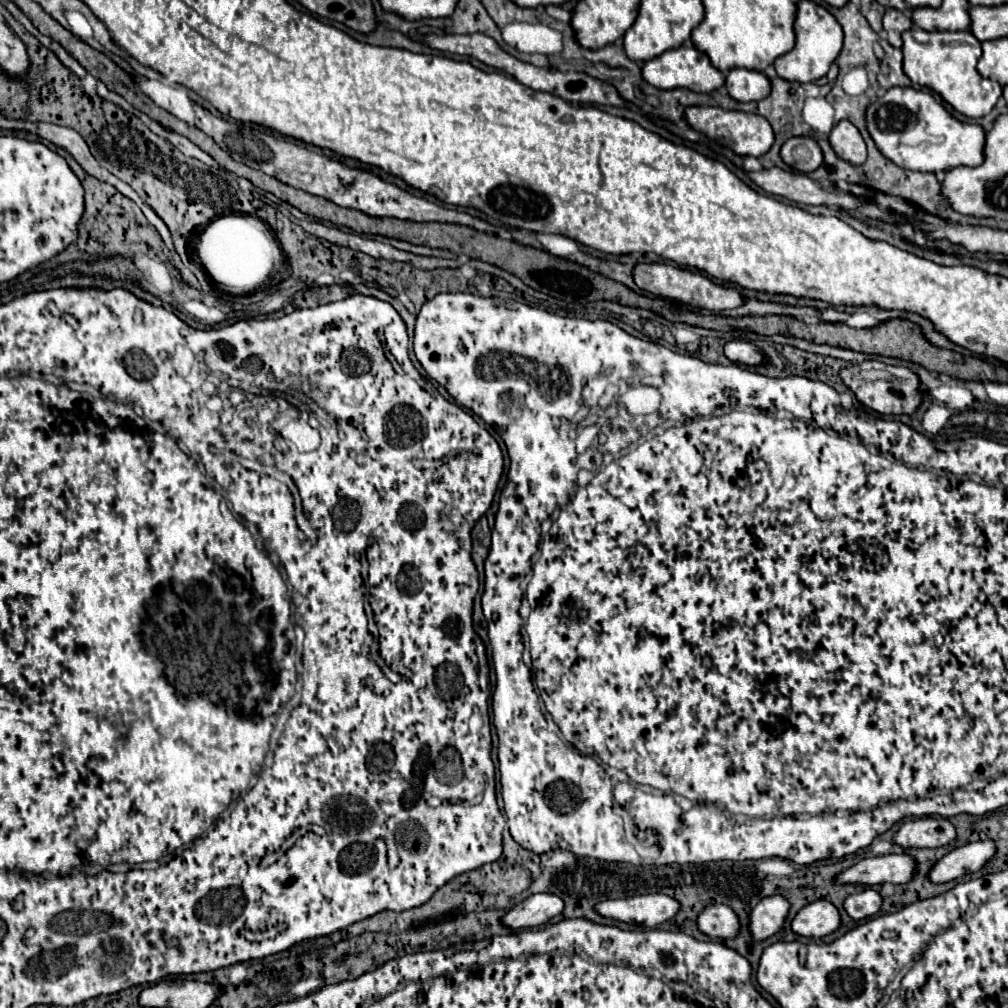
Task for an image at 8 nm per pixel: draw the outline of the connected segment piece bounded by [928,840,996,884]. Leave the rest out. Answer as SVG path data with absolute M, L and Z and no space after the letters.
M992 840L986 842L972 842L960 848L954 848L950 854L942 856L928 872L928 880L934 884L950 882L960 876L972 874L980 870L996 852L996 846Z

